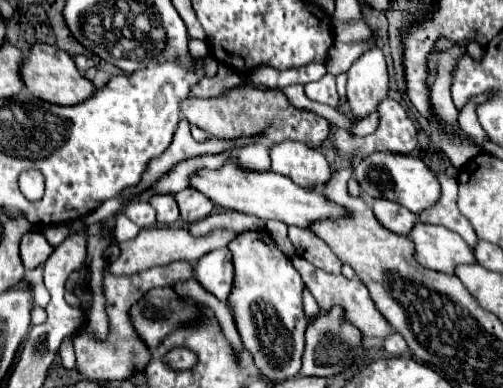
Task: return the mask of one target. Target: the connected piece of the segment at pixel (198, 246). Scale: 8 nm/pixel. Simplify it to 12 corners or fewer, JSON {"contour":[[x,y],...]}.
{"contour":[[143,228],[121,242],[107,270],[137,274],[175,260],[197,262],[237,232],[195,238],[185,228]]}

